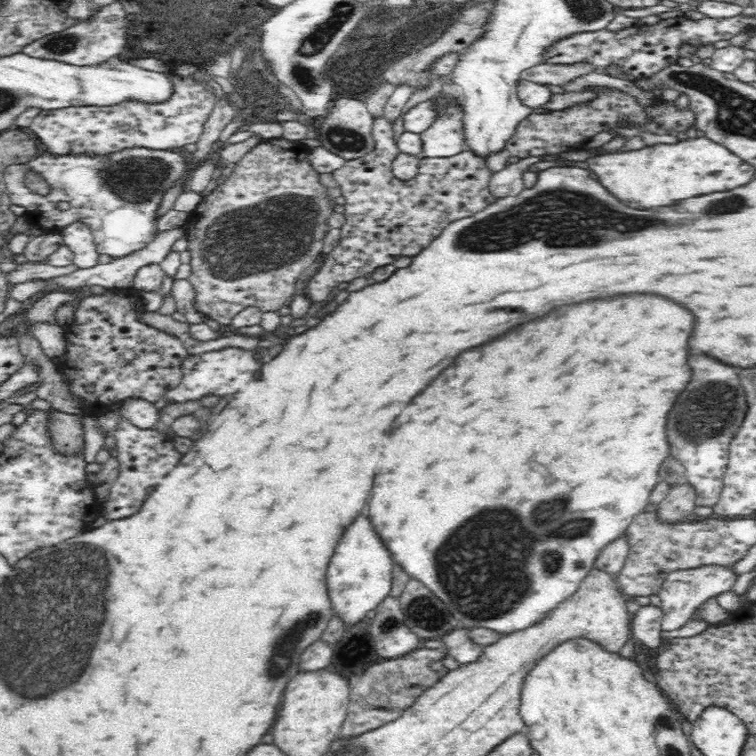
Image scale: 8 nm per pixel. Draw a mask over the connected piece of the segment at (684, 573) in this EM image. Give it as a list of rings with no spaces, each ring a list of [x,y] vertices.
[[[698,567],[693,570],[681,570],[670,574],[662,584],[658,594],[661,600],[660,608],[663,612],[660,630],[662,632],[672,632],[681,628],[682,625],[693,618],[694,612],[708,598],[730,591],[736,577],[732,567]]]

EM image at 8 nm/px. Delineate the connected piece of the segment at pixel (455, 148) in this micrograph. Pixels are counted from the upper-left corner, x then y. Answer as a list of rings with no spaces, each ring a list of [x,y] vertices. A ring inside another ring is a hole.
[[[450,108],[448,114],[444,114],[444,117],[440,116],[440,118],[438,118],[428,130],[422,132],[420,136],[423,142],[423,153],[421,155],[424,158],[446,159],[467,151],[467,147],[464,144],[461,110],[453,110],[453,108]]]

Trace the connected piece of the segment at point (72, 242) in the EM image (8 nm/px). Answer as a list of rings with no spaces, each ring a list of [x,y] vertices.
[[[73,220],[59,231],[62,231],[65,245],[72,249],[76,265],[88,268],[98,264],[99,254],[95,251],[93,233],[85,221]]]

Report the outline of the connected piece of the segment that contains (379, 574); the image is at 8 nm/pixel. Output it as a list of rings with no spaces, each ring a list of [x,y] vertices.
[[[358,514],[352,524],[338,538],[338,544],[332,552],[328,564],[328,596],[334,612],[338,613],[347,624],[356,624],[364,618],[386,595],[392,584],[392,567],[395,563],[385,540],[370,520],[368,514]]]

